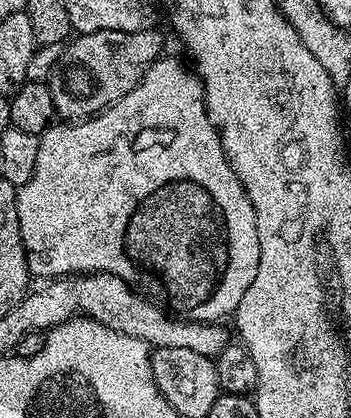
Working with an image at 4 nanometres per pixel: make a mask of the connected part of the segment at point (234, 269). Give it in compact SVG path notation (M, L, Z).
M168 57L153 62L137 86L100 114L60 124L64 126L53 124L39 135L38 164L34 164L34 176L30 176L27 184L16 192L20 235L28 257L28 273L33 279L51 280L73 274L113 274L133 288L145 288L157 282L164 286L164 294L168 297L166 306L173 315L183 316L190 322L220 322L227 314L228 317L235 315L242 296L246 296L246 288L250 288L258 272L258 220L254 204L250 204L244 186L232 171L220 146L220 133L208 114L208 105L204 103L204 85L200 82L200 75L187 61L179 62L176 58Z

